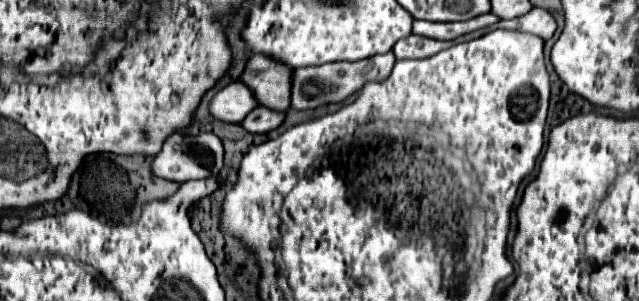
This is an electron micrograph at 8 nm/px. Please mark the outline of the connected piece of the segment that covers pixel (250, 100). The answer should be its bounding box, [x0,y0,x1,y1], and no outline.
[209,82,257,122]

